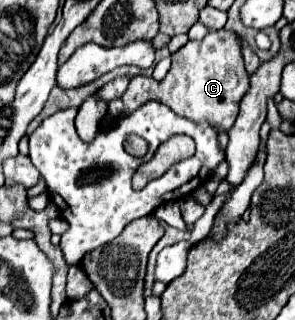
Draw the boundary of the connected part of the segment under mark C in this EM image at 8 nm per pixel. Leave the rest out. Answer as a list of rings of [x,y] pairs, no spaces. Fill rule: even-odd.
[[[210,30],[203,40],[189,40],[178,52],[172,54],[172,68],[164,80],[134,76],[126,94],[110,102],[108,112],[112,116],[126,116],[138,110],[148,100],[160,100],[176,114],[190,118],[192,122],[208,122],[218,132],[228,132],[238,116],[238,104],[250,88],[248,72],[242,58],[240,36],[228,30]]]

